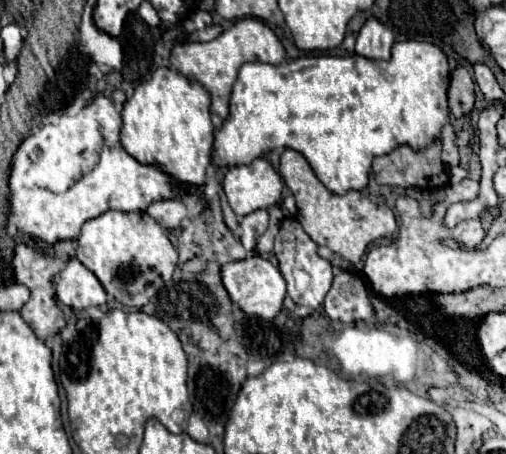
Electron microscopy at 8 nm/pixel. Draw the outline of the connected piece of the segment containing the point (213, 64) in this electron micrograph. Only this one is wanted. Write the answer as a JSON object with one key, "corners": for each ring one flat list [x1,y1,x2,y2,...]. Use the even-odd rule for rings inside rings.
{"corners":[[245,17,235,21,229,29,225,29,219,37,207,43,183,43,175,45,171,51,171,63,173,67,183,73,185,77,197,79,209,93,211,93,211,113,217,113,219,117,229,115,229,97,231,97,231,87,237,79,237,71,243,63,269,63,269,65,279,65,285,57,285,49,277,35,259,19]]}

